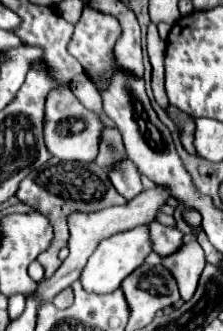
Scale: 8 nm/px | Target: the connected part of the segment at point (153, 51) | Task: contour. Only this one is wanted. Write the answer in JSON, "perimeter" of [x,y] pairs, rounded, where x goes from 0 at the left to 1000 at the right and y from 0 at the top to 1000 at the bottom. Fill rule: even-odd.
{"perimeter":[[[677,66],[659,85],[659,157],[668,157],[668,181],[686,199],[686,284],[704,314],[749,332],[758,302],[740,284],[740,260],[731,260],[731,175],[740,175],[740,127],[713,115],[704,103],[704,79]]]}

